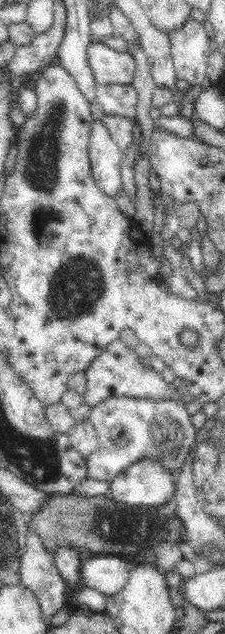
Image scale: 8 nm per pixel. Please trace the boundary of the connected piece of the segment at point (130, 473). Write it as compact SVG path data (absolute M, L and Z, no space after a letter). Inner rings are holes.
M151 461L134 463L108 482L109 500L129 507L155 507L167 503L176 490L171 476Z

